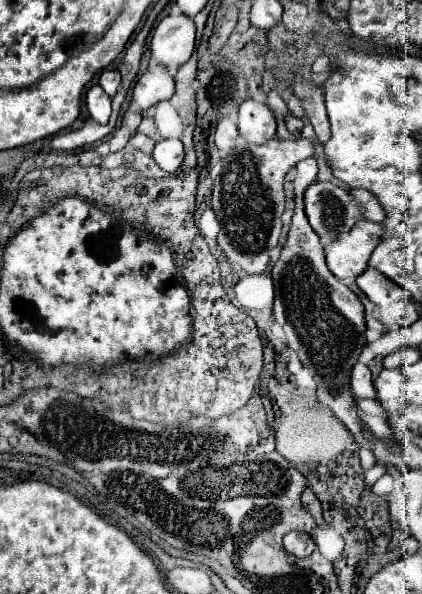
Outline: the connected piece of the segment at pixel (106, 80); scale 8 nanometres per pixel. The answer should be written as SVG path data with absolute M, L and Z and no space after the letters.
M105 69L101 75L99 75L99 85L113 97L119 89L119 83L121 83L121 75L119 71L111 71L111 69Z

